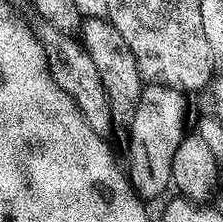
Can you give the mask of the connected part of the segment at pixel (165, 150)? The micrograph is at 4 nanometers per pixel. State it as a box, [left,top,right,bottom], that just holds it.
[126,84,188,200]

